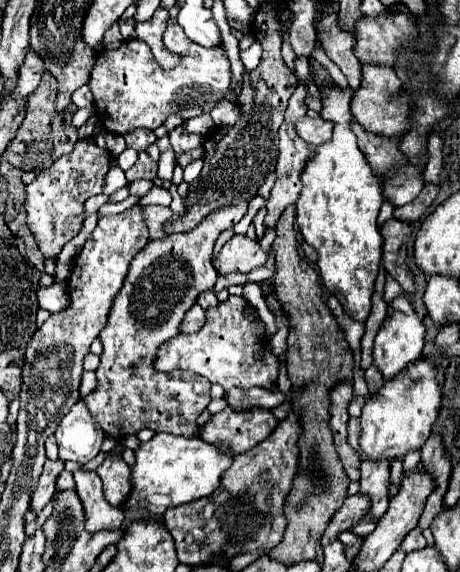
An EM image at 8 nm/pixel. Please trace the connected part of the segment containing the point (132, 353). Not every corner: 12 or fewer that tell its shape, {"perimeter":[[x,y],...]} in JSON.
{"perimeter":[[221,206],[149,240],[113,298],[83,398],[119,440],[195,436],[211,382],[157,372],[157,348],[213,290],[213,244],[247,214]]}

